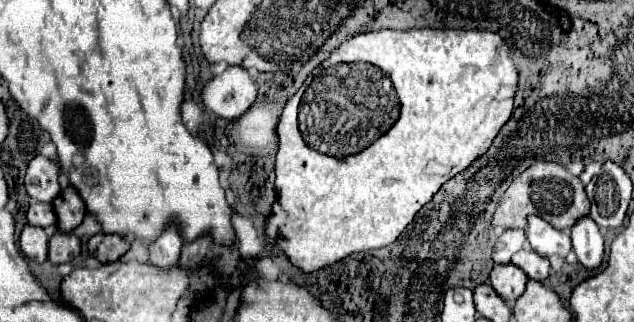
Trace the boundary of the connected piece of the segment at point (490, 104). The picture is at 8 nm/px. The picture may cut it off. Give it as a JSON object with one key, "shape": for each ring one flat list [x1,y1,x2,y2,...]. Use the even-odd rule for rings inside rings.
{"shape":[[377,30,353,36,345,40,323,64,319,64,303,82,303,86,297,90,297,94,287,102,281,120,279,120,279,152,275,162,275,188,277,188,277,202,273,206,273,214,267,220,267,236,269,240,275,240,281,250,289,256,291,264,301,268,303,272,315,272,329,264,335,264,337,260,353,254,353,252,365,252,371,248,383,248,397,240,397,236,405,230,405,226,413,220,413,216,421,210,423,204,431,200,431,196,453,178,457,172,465,170,475,158,487,152,493,138,501,130,501,126,509,120,513,110,513,96,517,90,517,70,513,60,509,58,509,46,503,42,499,34,487,32,487,30],[347,88,365,88,363,94,355,94,355,98,347,94],[299,122,313,122,313,146,307,142,299,130],[313,148,329,150,329,154,321,154]]}

